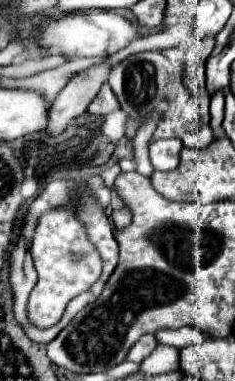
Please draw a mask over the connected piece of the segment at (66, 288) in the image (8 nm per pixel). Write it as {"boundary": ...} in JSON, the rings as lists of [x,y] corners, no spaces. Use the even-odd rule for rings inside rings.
{"boundary":[[[63,206],[41,214],[35,236],[29,248],[35,268],[39,272],[39,282],[33,288],[27,302],[27,318],[37,328],[51,328],[63,316],[63,310],[71,298],[89,290],[101,274],[101,258],[91,240],[87,238],[87,230],[77,216],[77,206]],[[77,254],[81,262],[71,262],[71,256]]]}

